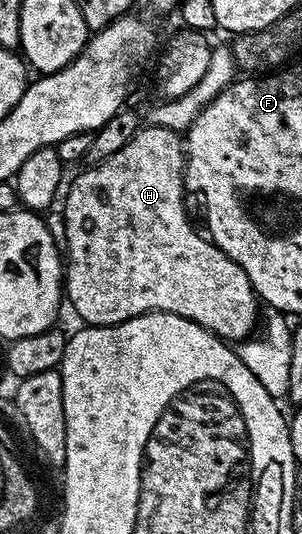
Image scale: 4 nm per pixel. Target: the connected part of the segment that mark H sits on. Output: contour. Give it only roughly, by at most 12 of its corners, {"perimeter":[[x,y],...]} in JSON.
{"perimeter":[[137,131],[62,204],[88,325],[253,336],[246,271],[184,210],[181,134]]}

